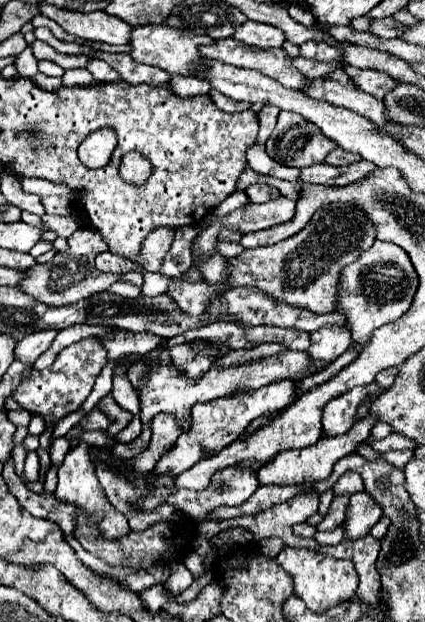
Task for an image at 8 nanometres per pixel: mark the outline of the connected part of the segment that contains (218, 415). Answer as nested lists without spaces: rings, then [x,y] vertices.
[[[284,379],[284,381],[276,381],[276,383],[270,383],[266,387],[260,387],[260,389],[254,389],[254,391],[244,391],[236,397],[228,397],[228,399],[216,399],[216,401],[210,401],[208,405],[206,403],[198,403],[192,407],[192,427],[190,427],[190,433],[182,433],[174,447],[170,451],[166,451],[154,465],[154,469],[150,471],[150,479],[154,477],[160,477],[160,475],[170,475],[170,477],[176,477],[178,473],[190,469],[194,463],[218,453],[218,449],[230,445],[232,441],[236,441],[236,437],[248,427],[248,423],[260,415],[266,415],[266,413],[272,413],[272,411],[278,411],[278,409],[284,409],[288,405],[294,403],[294,397],[296,397],[296,381],[292,379]]]

